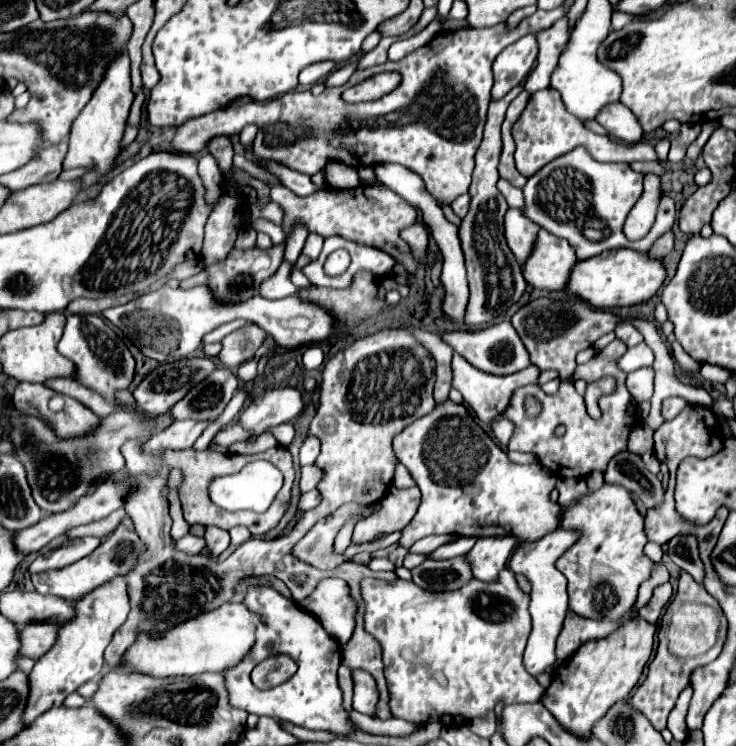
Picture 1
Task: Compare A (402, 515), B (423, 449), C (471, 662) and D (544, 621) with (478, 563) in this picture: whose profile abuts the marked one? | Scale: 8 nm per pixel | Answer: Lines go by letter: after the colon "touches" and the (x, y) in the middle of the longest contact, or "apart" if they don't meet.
A: apart
B: touches (498, 536)
C: touches (490, 581)
D: touches (511, 552)

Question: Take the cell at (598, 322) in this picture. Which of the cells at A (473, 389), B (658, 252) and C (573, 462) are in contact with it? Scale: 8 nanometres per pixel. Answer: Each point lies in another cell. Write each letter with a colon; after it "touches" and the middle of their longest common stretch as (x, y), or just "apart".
A: touches (536, 367)
B: apart
C: touches (571, 374)

